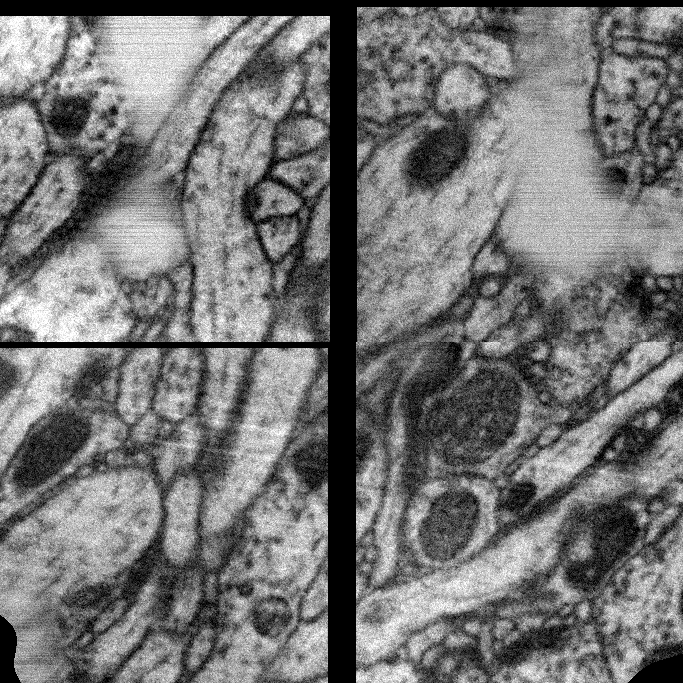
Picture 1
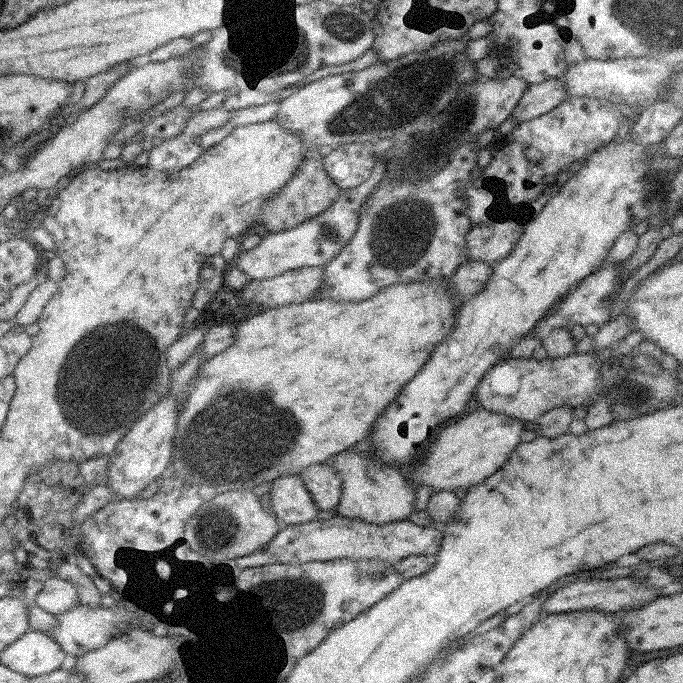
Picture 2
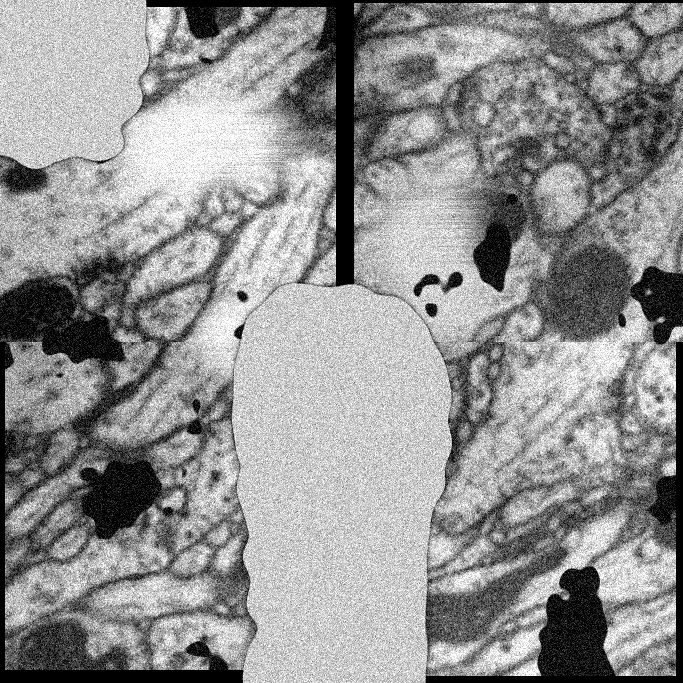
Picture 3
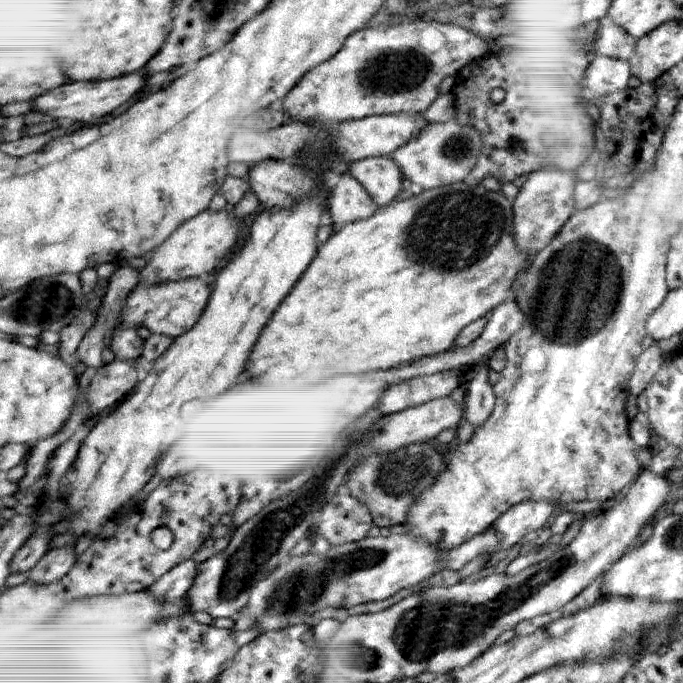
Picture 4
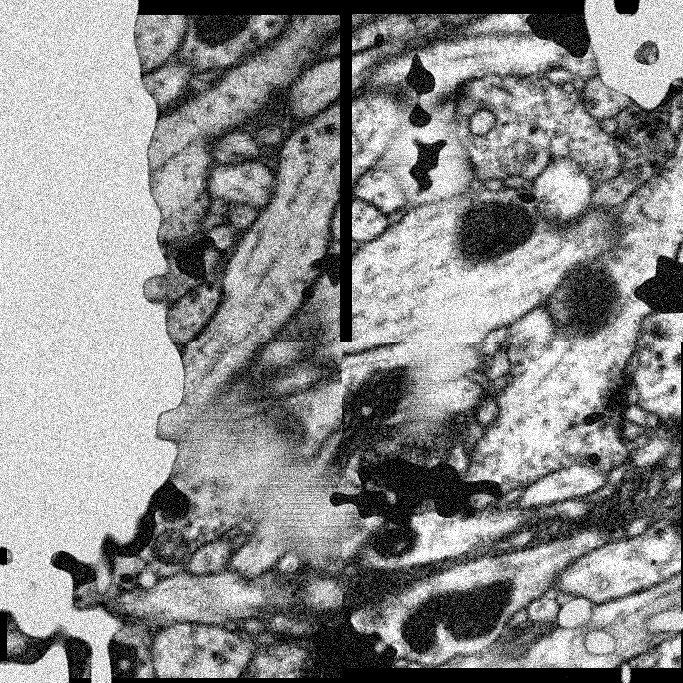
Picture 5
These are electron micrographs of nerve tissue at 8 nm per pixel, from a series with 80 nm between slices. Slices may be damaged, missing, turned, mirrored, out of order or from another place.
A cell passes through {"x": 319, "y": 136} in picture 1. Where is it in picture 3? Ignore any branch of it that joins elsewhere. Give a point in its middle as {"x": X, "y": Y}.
{"x": 402, "y": 133}

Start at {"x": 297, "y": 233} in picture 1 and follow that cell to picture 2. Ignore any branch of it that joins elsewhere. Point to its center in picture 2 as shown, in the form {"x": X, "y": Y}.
{"x": 324, "y": 484}

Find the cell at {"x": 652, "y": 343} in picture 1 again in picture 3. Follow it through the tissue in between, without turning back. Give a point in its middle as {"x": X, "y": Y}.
{"x": 527, "y": 506}

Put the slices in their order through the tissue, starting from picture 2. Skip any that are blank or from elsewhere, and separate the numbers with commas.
2, 4, 3, 5, 1

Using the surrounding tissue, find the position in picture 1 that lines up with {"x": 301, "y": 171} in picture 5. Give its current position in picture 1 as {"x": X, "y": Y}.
{"x": 208, "y": 212}

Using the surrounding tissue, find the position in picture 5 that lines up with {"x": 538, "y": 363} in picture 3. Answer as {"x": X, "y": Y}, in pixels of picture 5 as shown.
{"x": 542, "y": 356}

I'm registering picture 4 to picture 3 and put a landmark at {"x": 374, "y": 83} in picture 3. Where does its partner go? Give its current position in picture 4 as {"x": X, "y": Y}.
{"x": 362, "y": 81}

